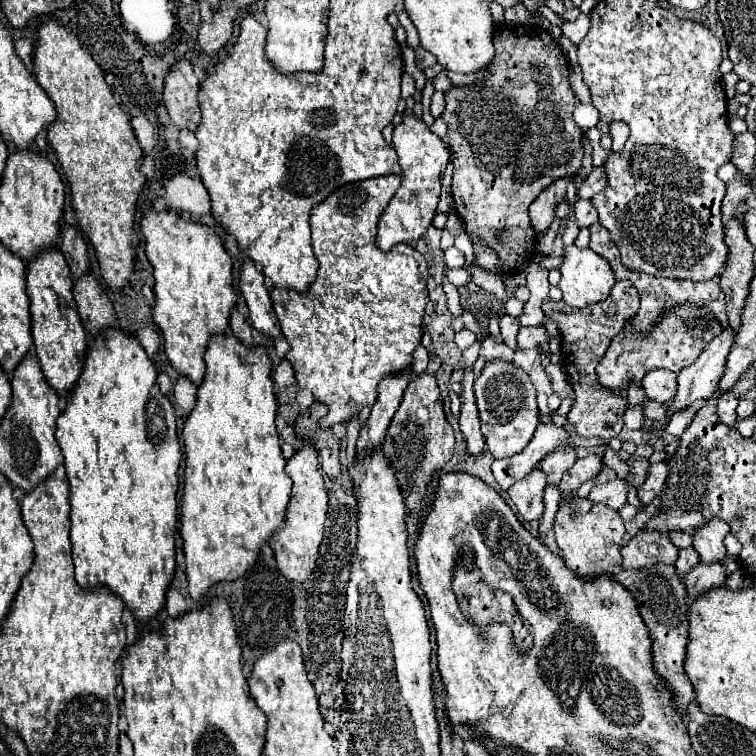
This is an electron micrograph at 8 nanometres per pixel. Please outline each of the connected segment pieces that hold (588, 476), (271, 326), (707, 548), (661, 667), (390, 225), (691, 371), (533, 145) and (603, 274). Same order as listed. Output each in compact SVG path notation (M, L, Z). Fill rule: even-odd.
M590 452L584 458L578 458L574 462L574 466L568 470L568 474L564 474L562 482L560 482L560 490L568 492L568 490L576 490L580 484L584 484L586 480L592 480L600 474L604 464L604 456L602 454L594 454Z
M244 258L244 266L240 272L240 290L246 298L252 326L258 328L268 340L276 340L282 330L272 308L270 290L264 284L264 274L254 266L250 258Z
M716 518L696 530L694 548L700 554L702 564L722 562L726 558L724 538L728 536L728 532L730 532L730 526L724 520L716 520Z
M658 564L652 570L622 570L614 576L616 582L620 582L626 590L632 592L640 606L640 616L648 624L650 636L654 640L652 652L654 652L654 668L660 674L660 678L666 680L666 684L676 694L676 706L678 712L686 712L686 706L694 698L694 688L688 682L688 674L684 672L684 656L688 646L688 602L686 602L686 586L676 574L674 566Z
M406 116L396 128L392 146L398 154L398 162L402 166L402 186L396 190L394 198L386 206L378 222L378 236L376 244L388 252L394 244L414 244L432 224L436 216L436 206L440 198L440 182L444 170L448 166L448 150L446 144L430 132L430 128L416 116Z
M726 328L720 336L716 336L700 354L700 358L684 368L678 374L678 392L670 400L668 418L672 418L676 412L682 412L688 408L688 404L702 404L706 398L714 394L718 388L718 380L724 374L724 364L728 358L728 352L734 344L736 330Z
M498 26L496 34L494 34L494 46L496 46L496 56L494 60L488 64L490 76L484 82L478 82L474 86L452 86L444 96L446 96L446 110L442 114L442 118L448 122L448 142L454 148L456 154L456 162L454 162L454 178L452 178L452 194L454 194L454 206L458 216L464 220L464 228L468 234L474 234L480 238L482 244L490 246L498 258L502 260L498 270L490 270L490 274L496 276L508 276L510 272L514 272L520 264L524 264L526 260L530 260L536 254L536 232L528 222L528 206L536 200L536 196L548 188L554 180L560 178L572 178L578 174L580 170L580 162L582 162L582 128L574 122L574 108L580 106L580 98L574 94L572 84L568 80L570 68L568 68L568 60L564 56L564 52L560 50L560 46L556 44L556 40L540 26ZM496 230L504 230L506 232L506 240L498 242L496 240Z
M568 246L564 252L564 264L560 266L560 290L564 292L564 302L570 306L590 306L610 296L616 276L604 260L604 256L592 250L580 250Z

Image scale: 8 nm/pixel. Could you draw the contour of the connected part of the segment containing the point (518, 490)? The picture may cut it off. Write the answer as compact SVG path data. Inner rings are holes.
M536 468L526 476L526 480L514 484L508 490L508 496L514 502L522 520L532 522L532 520L540 518L540 514L544 510L544 502L542 502L544 488L546 488L546 476L542 470Z

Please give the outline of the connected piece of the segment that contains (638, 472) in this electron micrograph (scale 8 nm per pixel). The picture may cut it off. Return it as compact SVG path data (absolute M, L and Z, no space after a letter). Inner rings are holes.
M636 460L636 462L632 464L632 476L630 476L630 480L632 480L632 484L634 484L636 488L644 482L648 466L650 466L650 462L648 462L648 460Z

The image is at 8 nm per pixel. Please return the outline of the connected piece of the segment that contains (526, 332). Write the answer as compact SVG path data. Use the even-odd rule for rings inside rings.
M526 326L526 328L520 328L520 332L518 332L518 348L520 350L530 350L530 348L534 348L540 342L544 344L544 336L548 336L544 326Z

